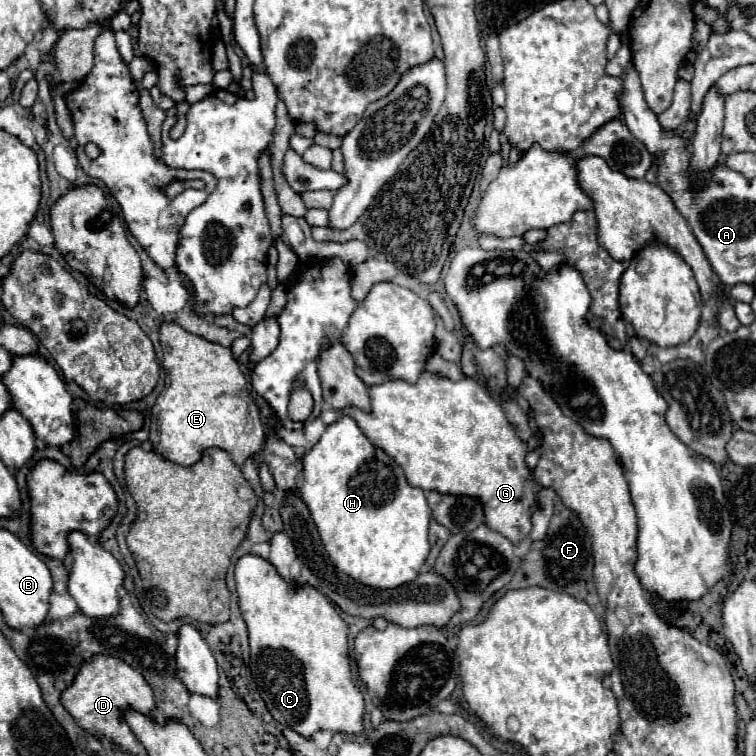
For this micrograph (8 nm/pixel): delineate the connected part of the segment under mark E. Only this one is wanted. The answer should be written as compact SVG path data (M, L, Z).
M179 324L161 326L161 348L165 368L165 388L151 414L151 442L155 454L181 466L193 466L209 448L229 452L237 466L257 454L265 442L265 430L249 384L233 360L229 348L199 338Z

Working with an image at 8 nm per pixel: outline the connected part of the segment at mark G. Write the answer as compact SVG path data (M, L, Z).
M423 372L415 384L403 380L387 380L379 386L369 386L371 412L359 408L343 408L341 414L355 418L363 434L373 446L379 446L391 456L405 472L407 482L421 490L435 490L441 494L467 494L481 498L485 506L485 522L491 530L499 532L513 544L531 532L531 514L535 512L535 494L541 490L535 484L533 474L525 466L527 444L519 440L511 424L507 422L501 406L487 394L487 388L473 378L461 378L457 382L439 374Z

